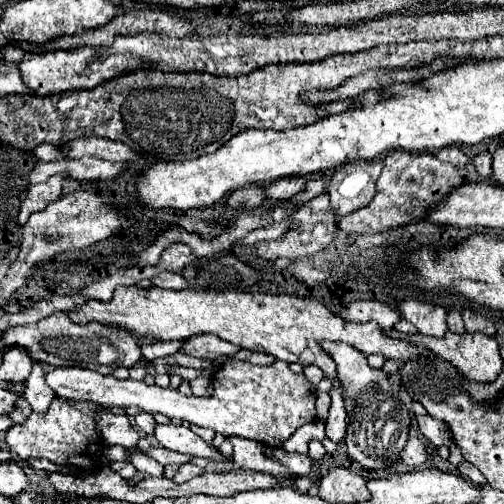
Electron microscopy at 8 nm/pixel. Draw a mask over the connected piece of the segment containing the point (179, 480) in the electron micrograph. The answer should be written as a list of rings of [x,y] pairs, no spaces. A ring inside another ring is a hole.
[[[184,464],[184,466],[180,466],[180,470],[176,472],[176,476],[172,478],[176,484],[184,484],[184,482],[188,482],[190,478],[194,478],[194,476],[198,476],[198,472],[202,474],[202,470],[198,468],[198,466],[192,466],[192,464]]]

